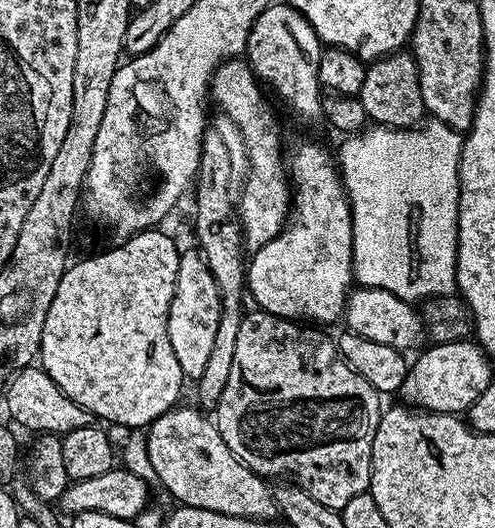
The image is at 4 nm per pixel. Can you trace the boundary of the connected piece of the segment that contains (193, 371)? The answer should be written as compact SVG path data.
M183 248L178 254L176 291L172 295L168 311L168 339L172 343L172 355L176 355L176 363L180 363L183 378L197 383L200 375L204 375L204 367L208 367L208 358L212 356L216 327L220 327L221 314L220 287L205 257L197 248Z

